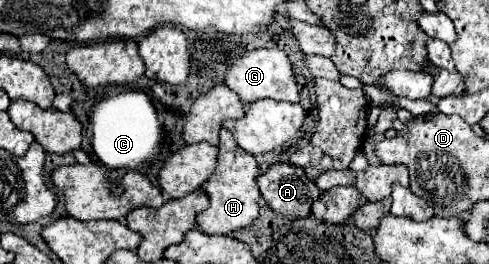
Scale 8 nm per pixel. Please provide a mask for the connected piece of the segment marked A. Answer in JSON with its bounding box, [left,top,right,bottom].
[257,164,321,220]

